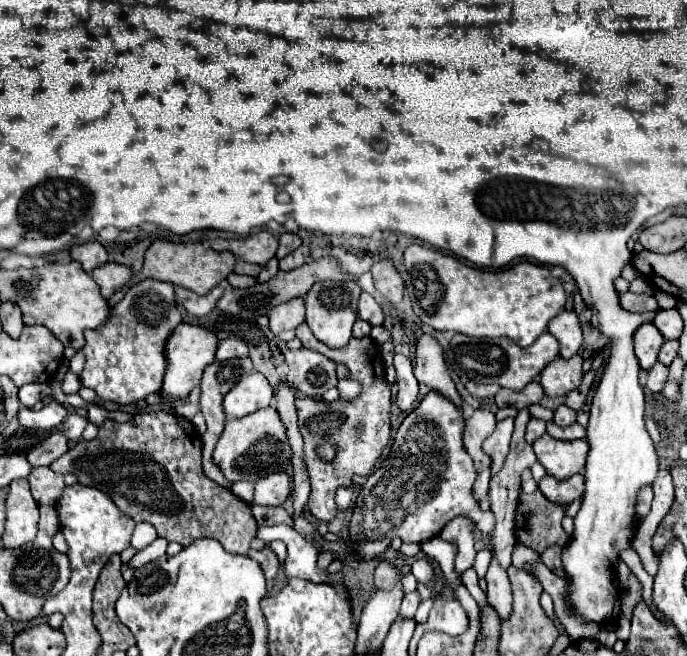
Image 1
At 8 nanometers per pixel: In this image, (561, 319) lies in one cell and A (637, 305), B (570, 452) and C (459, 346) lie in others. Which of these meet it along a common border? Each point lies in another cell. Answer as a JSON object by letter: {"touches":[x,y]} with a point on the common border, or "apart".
{"A":"apart","B":"apart","C":{"touches":[556,341]}}

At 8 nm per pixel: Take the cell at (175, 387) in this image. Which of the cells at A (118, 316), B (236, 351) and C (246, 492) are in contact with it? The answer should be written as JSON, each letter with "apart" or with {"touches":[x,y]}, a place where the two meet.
{"A":{"touches":[165,355]},"B":{"touches":[216,350]},"C":"apart"}

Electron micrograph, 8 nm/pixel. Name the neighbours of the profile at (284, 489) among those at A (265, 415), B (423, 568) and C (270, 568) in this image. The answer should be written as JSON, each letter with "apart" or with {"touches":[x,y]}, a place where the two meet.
{"A":{"touches":[268,474]},"B":"apart","C":"apart"}

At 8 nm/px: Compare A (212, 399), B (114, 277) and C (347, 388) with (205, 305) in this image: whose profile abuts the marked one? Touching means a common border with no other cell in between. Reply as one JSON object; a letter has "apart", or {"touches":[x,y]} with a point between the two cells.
{"A":"apart","B":"apart","C":"apart"}

